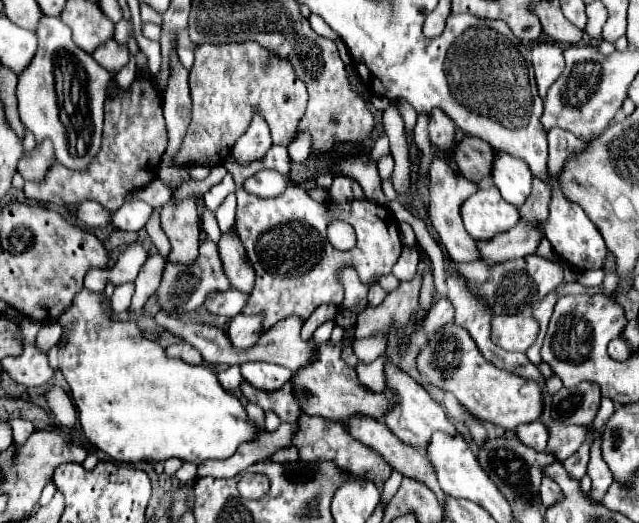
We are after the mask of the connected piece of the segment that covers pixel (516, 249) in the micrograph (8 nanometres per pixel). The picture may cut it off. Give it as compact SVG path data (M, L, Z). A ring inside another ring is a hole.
M518 221L518 225L510 229L510 233L502 233L502 237L494 237L494 241L476 241L476 249L486 265L498 265L510 259L532 255L540 239L542 233L526 233L526 229L522 229L522 223Z

